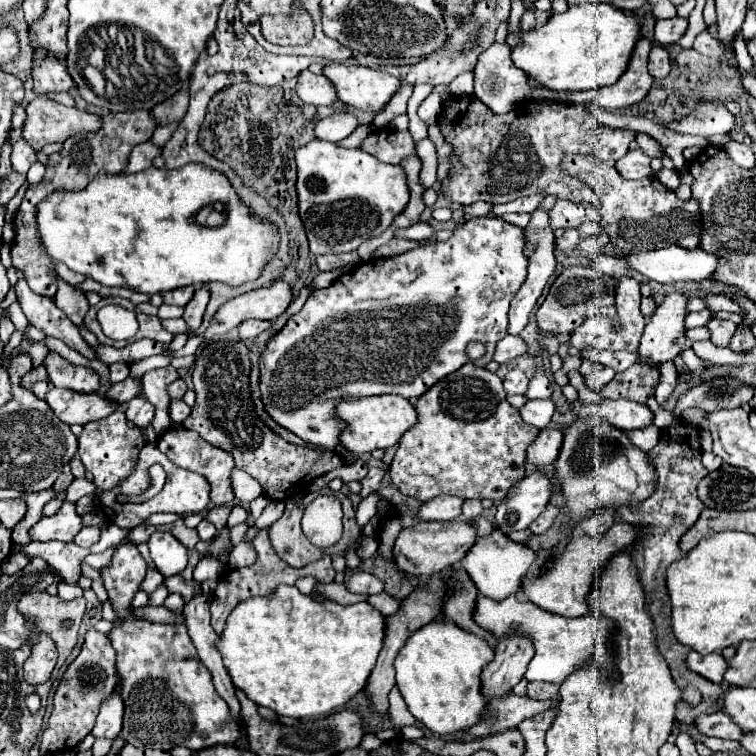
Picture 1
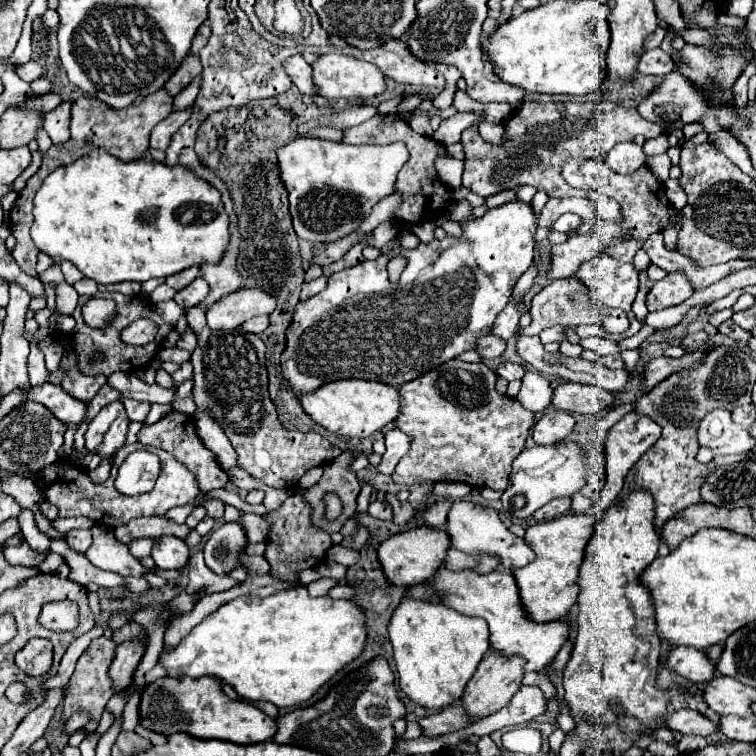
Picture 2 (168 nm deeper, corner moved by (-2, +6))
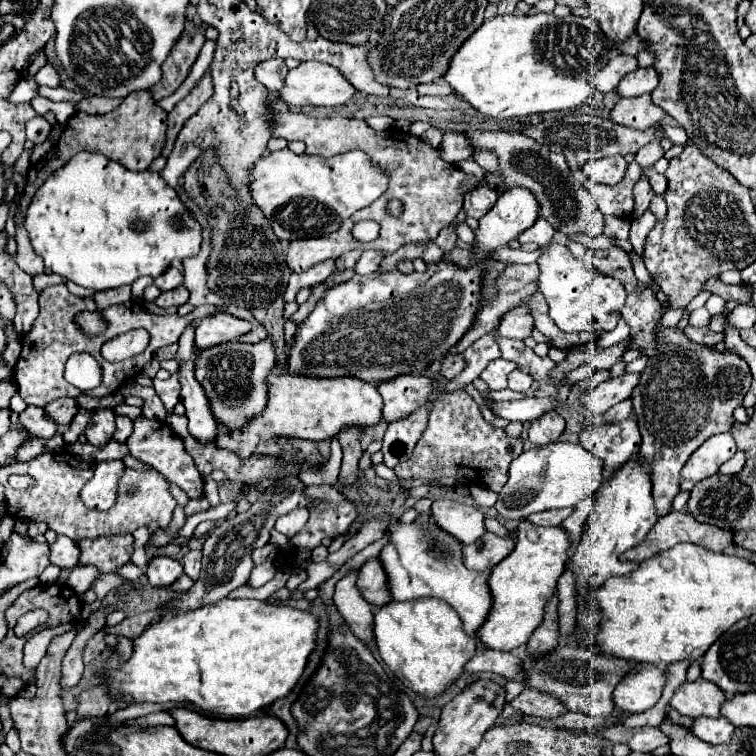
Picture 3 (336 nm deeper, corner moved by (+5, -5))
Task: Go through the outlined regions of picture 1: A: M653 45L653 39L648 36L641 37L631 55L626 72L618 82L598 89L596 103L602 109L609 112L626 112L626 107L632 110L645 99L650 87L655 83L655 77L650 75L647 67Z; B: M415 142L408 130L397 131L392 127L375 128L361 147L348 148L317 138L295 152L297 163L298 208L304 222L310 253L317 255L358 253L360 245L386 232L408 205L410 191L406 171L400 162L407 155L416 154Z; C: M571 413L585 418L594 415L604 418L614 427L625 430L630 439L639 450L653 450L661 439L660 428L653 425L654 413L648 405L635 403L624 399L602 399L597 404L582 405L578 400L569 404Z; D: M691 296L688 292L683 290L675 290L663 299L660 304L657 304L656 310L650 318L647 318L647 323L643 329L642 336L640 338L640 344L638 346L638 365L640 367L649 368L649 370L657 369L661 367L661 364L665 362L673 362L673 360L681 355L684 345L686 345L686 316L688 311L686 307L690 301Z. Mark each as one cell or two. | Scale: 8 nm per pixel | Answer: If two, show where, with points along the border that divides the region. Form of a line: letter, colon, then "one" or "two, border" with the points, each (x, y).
A: one
B: two, border (360, 148), (386, 163), (399, 164)
C: two, border (652, 424), (638, 428), (625, 431)
D: one

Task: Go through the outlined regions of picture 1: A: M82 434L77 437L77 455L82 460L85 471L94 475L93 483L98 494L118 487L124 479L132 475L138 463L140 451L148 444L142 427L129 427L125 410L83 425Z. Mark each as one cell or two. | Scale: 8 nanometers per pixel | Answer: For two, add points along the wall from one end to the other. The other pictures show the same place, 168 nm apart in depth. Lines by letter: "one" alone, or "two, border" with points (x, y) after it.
A: one

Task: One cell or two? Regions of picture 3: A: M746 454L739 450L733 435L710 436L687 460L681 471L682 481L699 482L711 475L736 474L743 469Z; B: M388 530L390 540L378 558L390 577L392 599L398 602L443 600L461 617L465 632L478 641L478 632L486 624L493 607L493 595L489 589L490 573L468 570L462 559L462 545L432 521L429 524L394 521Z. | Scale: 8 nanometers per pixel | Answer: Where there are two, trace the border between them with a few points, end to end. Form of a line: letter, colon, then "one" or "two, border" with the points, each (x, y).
A: two, border (738, 449), (732, 457), (717, 469), (718, 473)
B: one

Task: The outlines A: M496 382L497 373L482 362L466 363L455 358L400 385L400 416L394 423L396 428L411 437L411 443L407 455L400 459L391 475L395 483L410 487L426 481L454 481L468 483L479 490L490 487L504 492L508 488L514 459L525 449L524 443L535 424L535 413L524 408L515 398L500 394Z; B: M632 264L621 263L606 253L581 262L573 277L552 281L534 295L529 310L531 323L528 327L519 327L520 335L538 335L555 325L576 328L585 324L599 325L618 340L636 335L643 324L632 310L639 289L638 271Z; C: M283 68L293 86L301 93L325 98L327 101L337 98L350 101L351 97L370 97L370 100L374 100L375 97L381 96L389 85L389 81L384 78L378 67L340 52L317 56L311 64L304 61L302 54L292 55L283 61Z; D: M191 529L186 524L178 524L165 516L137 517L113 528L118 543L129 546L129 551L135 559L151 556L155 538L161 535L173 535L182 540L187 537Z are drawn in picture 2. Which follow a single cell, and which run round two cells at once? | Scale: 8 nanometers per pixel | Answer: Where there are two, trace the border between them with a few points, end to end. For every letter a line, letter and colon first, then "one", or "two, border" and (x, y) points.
A: one
B: two, border (573, 276), (584, 287), (590, 301), (619, 307), (624, 311), (628, 326), (617, 336)
C: two, border (310, 64), (311, 80), (317, 88), (317, 95)
D: two, border (154, 538), (135, 538), (129, 545)

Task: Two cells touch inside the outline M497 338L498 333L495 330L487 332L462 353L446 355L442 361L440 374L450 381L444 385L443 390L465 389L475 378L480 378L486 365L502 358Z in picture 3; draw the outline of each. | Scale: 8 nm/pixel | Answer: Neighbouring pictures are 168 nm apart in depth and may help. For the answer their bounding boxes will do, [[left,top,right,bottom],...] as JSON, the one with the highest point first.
[[444,331,502,391],[440,353,467,379]]

